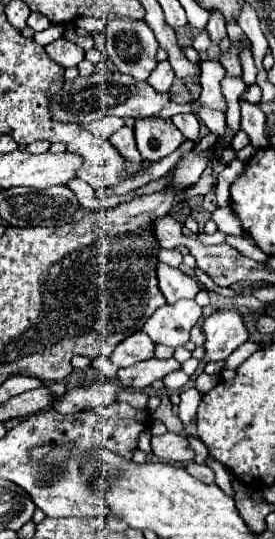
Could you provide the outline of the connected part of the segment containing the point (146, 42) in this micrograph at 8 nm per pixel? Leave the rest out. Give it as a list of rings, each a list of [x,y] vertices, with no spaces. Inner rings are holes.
[[[109,19],[105,29],[105,55],[115,67],[135,79],[145,81],[155,67],[155,53],[159,49],[151,27],[139,19]]]

